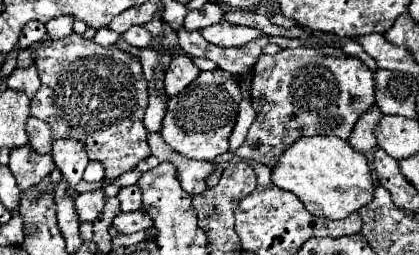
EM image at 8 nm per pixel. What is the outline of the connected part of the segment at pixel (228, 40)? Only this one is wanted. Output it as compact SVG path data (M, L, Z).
M228 21L216 23L212 27L206 27L200 31L202 37L214 45L220 47L242 47L244 43L250 43L262 35L262 31L254 27L242 27L242 25L232 25Z

